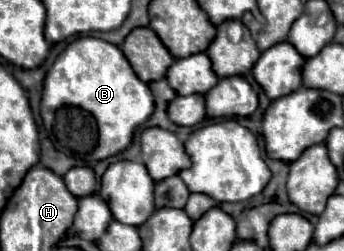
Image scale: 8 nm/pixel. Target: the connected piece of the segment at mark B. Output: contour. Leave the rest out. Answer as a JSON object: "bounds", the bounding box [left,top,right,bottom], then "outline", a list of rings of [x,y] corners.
{"bounds":[41,36,153,164],"outline":[[[78,36],[55,60],[45,76],[41,118],[55,148],[71,158],[95,164],[123,152],[137,126],[153,114],[153,94],[137,78],[123,52],[105,40]]]}

